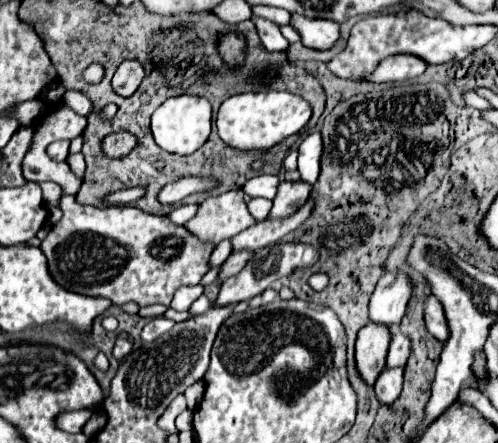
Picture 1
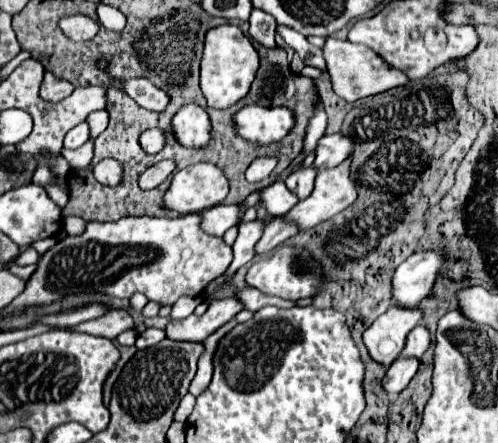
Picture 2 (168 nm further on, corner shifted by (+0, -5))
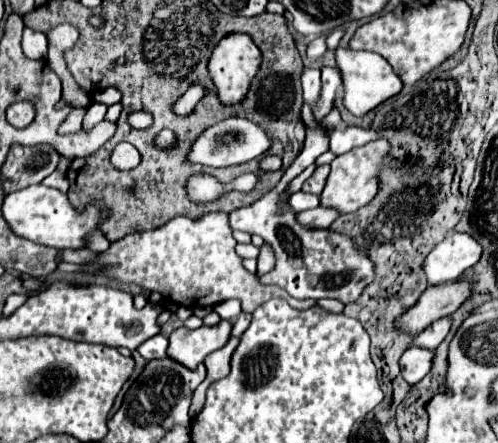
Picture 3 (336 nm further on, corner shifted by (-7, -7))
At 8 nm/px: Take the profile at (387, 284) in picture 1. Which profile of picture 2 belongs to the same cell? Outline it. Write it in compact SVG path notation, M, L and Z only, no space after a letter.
M442 249L416 251L410 255L394 273L394 303L396 305L418 305L430 291L442 271L446 257Z

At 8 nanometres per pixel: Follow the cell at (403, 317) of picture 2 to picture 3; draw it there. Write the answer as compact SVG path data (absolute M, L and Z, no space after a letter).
M453 281L445 285L427 287L427 291L423 291L415 307L407 309L407 313L395 319L395 329L409 333L413 337L419 335L433 321L449 317L453 311L457 311L459 305L469 297L471 287L473 285L467 281Z

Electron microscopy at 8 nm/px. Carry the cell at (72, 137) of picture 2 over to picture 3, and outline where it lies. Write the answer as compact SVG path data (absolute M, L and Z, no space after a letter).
M93 103L93 105L89 107L85 119L83 119L83 129L85 129L85 131L91 131L91 127L95 127L97 123L101 123L103 117L105 117L105 111L107 111L107 105L103 105L103 103Z

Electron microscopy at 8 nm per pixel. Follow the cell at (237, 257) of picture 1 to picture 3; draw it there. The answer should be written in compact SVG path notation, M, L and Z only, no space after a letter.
M315 207L315 209L309 209L309 211L297 213L299 223L303 223L305 227L319 227L319 229L327 229L337 217L339 217L337 211L323 209L323 207Z

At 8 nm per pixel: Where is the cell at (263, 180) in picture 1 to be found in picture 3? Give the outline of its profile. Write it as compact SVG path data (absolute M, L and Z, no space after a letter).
M297 191L289 197L289 207L291 211L299 213L299 211L305 211L305 209L313 209L319 205L319 197L317 195L311 195L311 193L303 193L303 191Z

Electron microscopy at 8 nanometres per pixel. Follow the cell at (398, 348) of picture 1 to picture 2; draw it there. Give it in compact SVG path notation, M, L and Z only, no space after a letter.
M416 325L406 337L406 347L402 349L402 355L420 359L428 347L430 347L430 331L426 329L426 325Z

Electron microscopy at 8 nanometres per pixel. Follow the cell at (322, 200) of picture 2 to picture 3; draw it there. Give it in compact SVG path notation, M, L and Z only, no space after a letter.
M377 139L377 141L371 141L363 147L357 147L349 153L335 157L331 163L331 173L327 177L327 185L321 193L319 205L321 207L335 207L335 211L339 211L339 215L353 213L353 211L361 209L363 205L367 205L379 189L379 181L377 181L379 163L381 163L381 157L387 155L387 151L389 151L389 141Z

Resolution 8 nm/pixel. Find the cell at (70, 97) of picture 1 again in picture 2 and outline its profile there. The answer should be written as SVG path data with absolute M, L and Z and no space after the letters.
M94 111L88 115L88 125L90 125L90 137L96 137L98 133L102 133L108 125L108 113L106 111Z

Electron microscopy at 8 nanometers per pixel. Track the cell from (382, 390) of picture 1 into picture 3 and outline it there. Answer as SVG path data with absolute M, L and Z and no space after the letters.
M415 345L407 347L407 351L401 355L401 361L399 361L403 379L409 385L419 383L431 369L431 357L433 357L433 353L427 349L421 349Z

